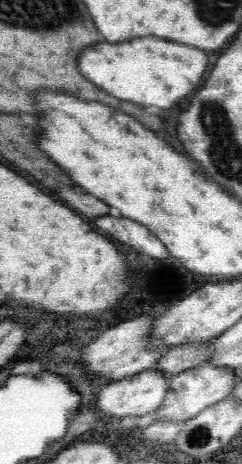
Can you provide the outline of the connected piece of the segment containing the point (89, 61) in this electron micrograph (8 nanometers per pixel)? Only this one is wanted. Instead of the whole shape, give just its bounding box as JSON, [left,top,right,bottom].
[79,38,208,108]

